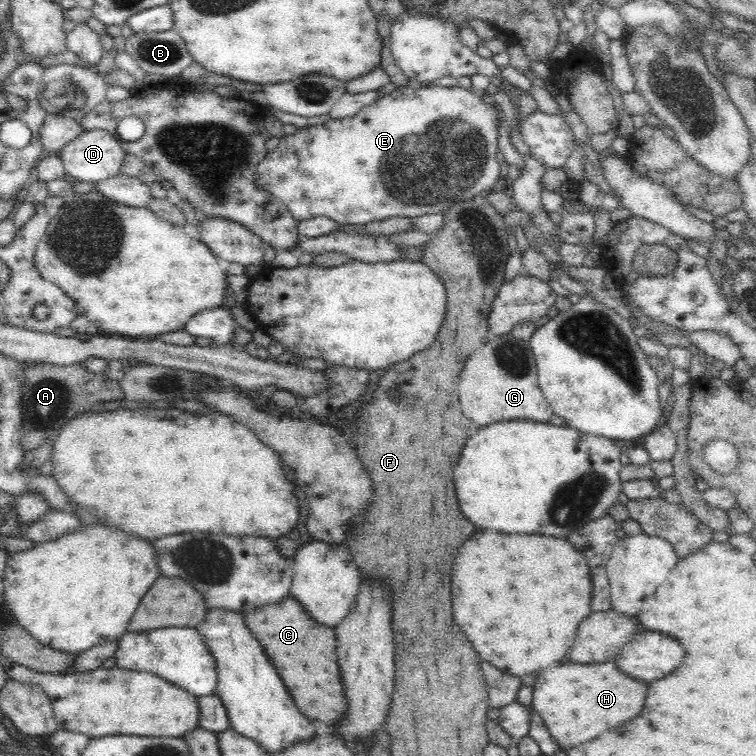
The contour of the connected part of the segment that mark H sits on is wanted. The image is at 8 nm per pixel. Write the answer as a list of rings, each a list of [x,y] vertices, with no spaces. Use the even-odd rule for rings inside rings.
[[[615,661],[578,664],[568,662],[543,670],[532,686],[532,709],[542,717],[550,738],[561,751],[596,738],[600,732],[632,720],[644,708],[648,684],[632,680],[618,670]]]

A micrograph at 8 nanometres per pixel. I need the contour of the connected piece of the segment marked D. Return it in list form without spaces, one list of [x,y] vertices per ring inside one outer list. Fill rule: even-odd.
[[[102,129],[82,131],[76,140],[64,145],[58,152],[63,163],[65,175],[77,184],[96,184],[121,173],[127,153],[122,149],[115,136]]]

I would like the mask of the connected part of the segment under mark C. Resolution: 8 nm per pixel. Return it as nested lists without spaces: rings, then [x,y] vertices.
[[[292,596],[256,607],[245,614],[248,631],[264,646],[268,658],[272,658],[270,662],[284,680],[298,710],[322,728],[336,724],[344,716],[348,701],[344,699],[344,688],[338,676],[340,672],[336,670],[335,630],[312,622],[302,604]]]

